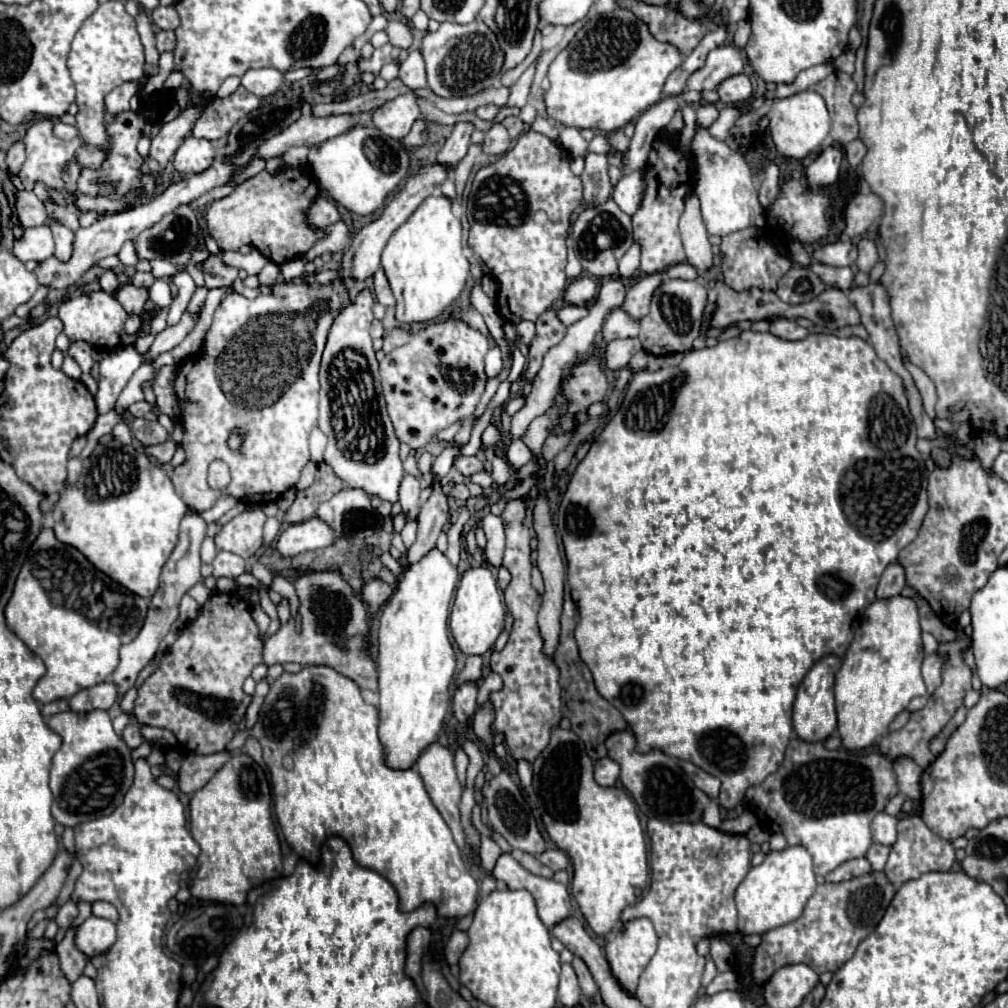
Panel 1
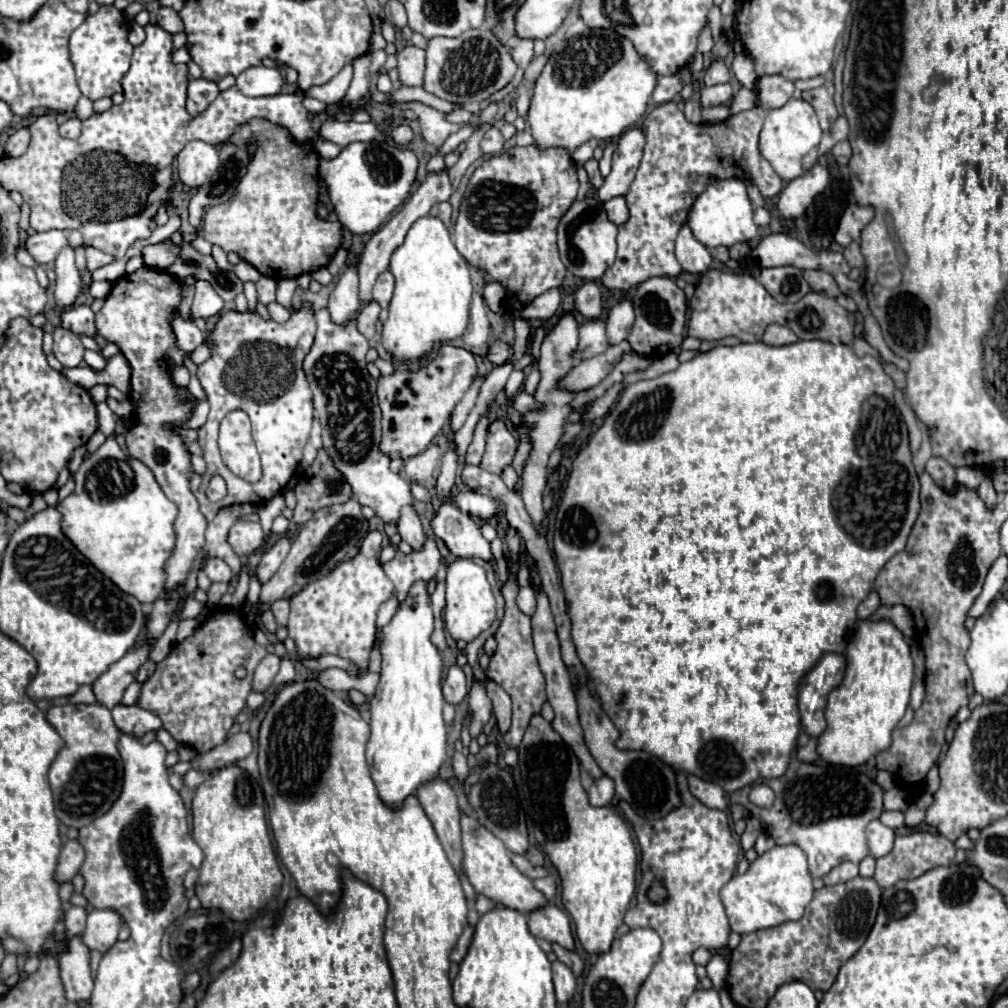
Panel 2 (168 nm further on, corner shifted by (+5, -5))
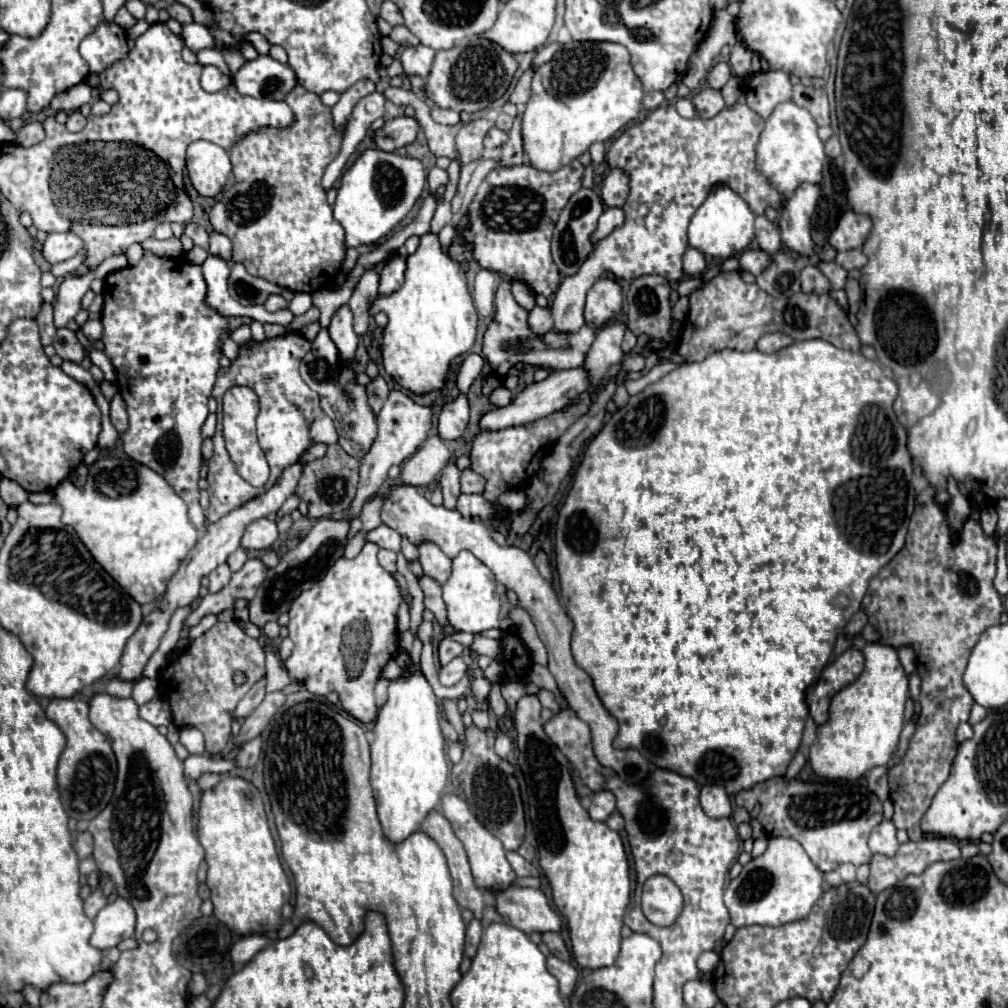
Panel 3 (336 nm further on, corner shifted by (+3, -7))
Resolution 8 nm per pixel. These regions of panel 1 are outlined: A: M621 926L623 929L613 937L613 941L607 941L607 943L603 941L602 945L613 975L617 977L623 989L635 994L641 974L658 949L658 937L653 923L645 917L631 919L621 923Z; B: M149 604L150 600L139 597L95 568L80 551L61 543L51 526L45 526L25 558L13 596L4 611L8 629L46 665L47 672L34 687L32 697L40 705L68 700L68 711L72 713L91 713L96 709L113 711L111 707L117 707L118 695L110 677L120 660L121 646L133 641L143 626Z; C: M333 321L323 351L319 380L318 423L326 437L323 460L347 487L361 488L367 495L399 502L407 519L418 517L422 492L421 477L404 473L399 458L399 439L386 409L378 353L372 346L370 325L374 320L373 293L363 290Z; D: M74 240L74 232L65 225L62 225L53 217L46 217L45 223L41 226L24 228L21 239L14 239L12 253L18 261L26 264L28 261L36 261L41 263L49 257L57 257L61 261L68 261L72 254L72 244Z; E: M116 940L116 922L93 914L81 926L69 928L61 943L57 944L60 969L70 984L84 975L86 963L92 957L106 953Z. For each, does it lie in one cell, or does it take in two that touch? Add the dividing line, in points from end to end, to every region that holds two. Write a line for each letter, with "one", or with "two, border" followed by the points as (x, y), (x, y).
A: one
B: two, border (109, 680), (104, 680), (87, 688), (81, 688), (67, 699)
C: two, border (404, 473), (397, 490), (398, 500)
D: two, border (44, 223), (52, 235), (54, 255)
E: two, border (76, 928), (73, 933), (73, 943), (89, 960)

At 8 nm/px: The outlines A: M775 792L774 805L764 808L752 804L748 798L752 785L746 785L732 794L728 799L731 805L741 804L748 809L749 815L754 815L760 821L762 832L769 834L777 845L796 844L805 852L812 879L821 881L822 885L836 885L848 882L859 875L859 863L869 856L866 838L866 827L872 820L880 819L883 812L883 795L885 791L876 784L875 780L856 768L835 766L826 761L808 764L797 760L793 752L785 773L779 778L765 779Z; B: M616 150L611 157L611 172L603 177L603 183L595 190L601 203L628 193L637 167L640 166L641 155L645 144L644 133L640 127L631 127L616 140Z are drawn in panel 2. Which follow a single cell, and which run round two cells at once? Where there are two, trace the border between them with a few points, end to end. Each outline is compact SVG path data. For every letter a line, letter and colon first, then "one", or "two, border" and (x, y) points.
A: two, border (858, 864), (851, 861), (842, 861), (835, 865), (821, 881)
B: one

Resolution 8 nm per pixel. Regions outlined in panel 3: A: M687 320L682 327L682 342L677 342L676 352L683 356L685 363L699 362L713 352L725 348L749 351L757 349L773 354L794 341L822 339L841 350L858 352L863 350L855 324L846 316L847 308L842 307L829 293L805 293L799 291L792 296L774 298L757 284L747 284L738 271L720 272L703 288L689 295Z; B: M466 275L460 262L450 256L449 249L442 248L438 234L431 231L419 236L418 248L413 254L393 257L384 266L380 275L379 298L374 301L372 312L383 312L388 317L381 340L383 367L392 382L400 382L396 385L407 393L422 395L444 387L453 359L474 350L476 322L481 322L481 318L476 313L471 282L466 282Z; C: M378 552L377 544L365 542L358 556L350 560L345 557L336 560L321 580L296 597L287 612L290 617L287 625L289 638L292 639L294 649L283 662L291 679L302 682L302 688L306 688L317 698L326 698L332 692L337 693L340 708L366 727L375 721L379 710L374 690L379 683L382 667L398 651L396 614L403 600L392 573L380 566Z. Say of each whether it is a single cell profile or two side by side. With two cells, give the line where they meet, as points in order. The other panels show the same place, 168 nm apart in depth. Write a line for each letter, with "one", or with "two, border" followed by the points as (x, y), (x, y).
A: two, border (794, 340), (781, 331), (769, 331), (757, 340), (757, 348)
B: two, border (405, 257), (404, 280), (401, 285), (391, 293), (379, 295)
C: one

